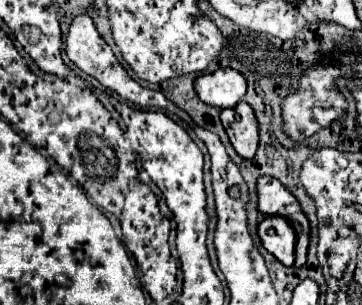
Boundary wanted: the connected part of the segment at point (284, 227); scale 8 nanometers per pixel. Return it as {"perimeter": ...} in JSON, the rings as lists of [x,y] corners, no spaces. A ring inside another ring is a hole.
{"perimeter":[[[264,216],[258,226],[258,236],[268,252],[272,252],[284,266],[294,264],[294,248],[296,248],[296,232],[292,232],[292,224],[282,216]]]}

